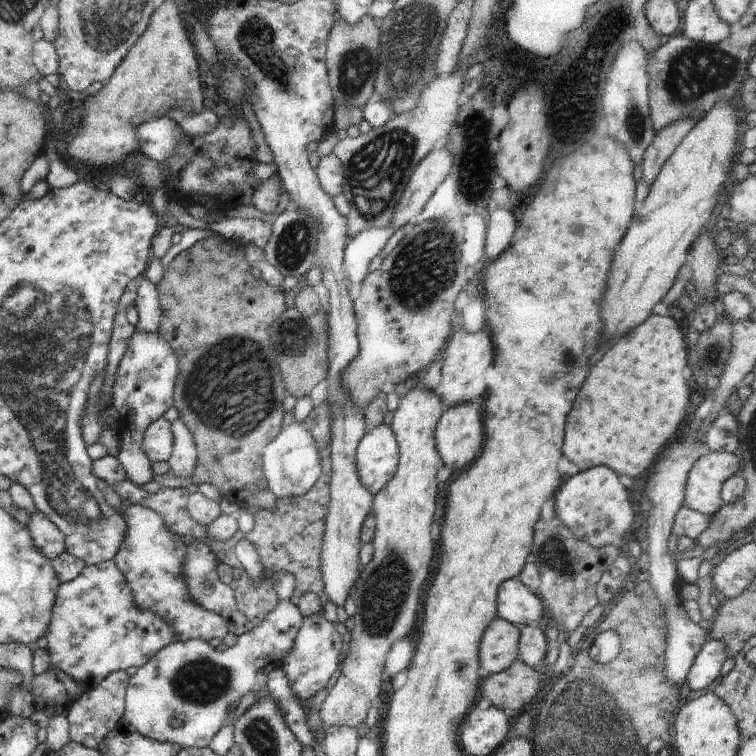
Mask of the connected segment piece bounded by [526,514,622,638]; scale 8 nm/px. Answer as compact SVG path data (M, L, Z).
M556 514L552 520L540 518L536 524L530 558L526 563L536 565L541 578L536 594L543 600L546 611L552 612L553 619L567 632L566 638L580 626L588 611L599 604L596 596L598 581L620 554L614 545L596 548L584 539L576 538Z

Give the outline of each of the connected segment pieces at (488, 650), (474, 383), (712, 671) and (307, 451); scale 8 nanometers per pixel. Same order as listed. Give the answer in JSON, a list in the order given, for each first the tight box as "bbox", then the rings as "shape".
[{"bbox":[478,618,520,675],"shape":[[[494,618],[482,634],[478,646],[480,666],[491,675],[506,670],[518,659],[519,634],[520,629],[515,624]]]},{"bbox":[434,328,494,410],"shape":[[[460,328],[453,329],[448,346],[444,350],[441,381],[434,390],[434,393],[441,397],[445,410],[454,405],[470,403],[472,398],[482,396],[482,392],[486,390],[484,372],[492,364],[492,358],[494,358],[492,350],[494,348],[492,348],[492,342],[490,342],[486,330],[469,333]]]},{"bbox":[685,640,728,690],"shape":[[[706,640],[689,668],[685,687],[691,690],[704,690],[720,678],[720,668],[728,658],[727,646],[722,641]]]},{"bbox":[262,422,322,499],"shape":[[[293,422],[271,440],[262,454],[263,473],[267,489],[277,499],[295,499],[304,496],[317,482],[322,474],[321,458],[305,423]]]}]

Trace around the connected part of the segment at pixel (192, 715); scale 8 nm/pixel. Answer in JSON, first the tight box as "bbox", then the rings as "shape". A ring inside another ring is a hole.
{"bbox":[124,599,304,748],"shape":[[[290,599],[281,600],[272,612],[266,615],[262,624],[255,626],[250,629],[247,633],[241,634],[238,637],[237,642],[232,647],[226,648],[224,651],[218,651],[202,639],[190,639],[187,641],[180,641],[179,643],[170,643],[166,645],[162,650],[159,650],[156,655],[151,656],[150,660],[147,660],[133,676],[129,677],[128,684],[125,690],[125,714],[124,724],[128,724],[132,729],[138,731],[145,739],[161,742],[161,743],[176,743],[181,747],[200,747],[206,748],[209,746],[213,736],[224,726],[227,712],[230,709],[236,707],[239,703],[240,698],[250,690],[255,690],[257,696],[266,693],[267,676],[269,675],[268,670],[262,670],[263,666],[270,663],[272,660],[282,660],[285,658],[286,653],[290,650],[290,647],[294,644],[294,639],[298,634],[299,628],[302,628],[304,617],[298,610],[298,606],[294,606]]]}

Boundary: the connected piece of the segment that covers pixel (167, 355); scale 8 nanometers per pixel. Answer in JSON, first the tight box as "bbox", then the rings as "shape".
{"bbox":[111,331,178,487],"shape":[[[135,331],[121,359],[111,389],[111,406],[120,414],[121,445],[116,457],[123,464],[127,478],[139,487],[154,478],[151,460],[144,454],[145,430],[172,408],[172,396],[178,376],[178,357],[170,345],[156,332]]]}

